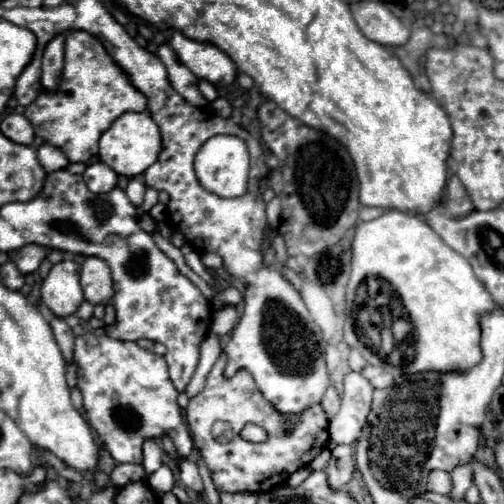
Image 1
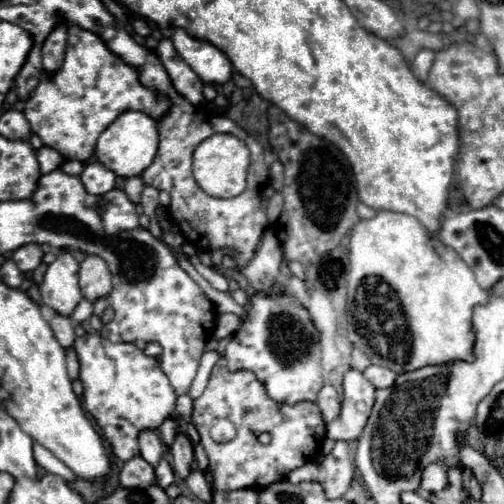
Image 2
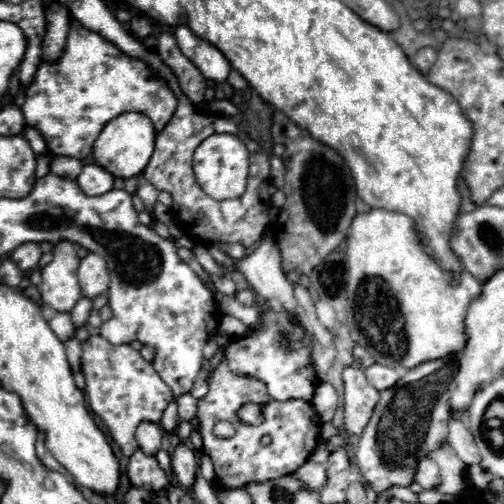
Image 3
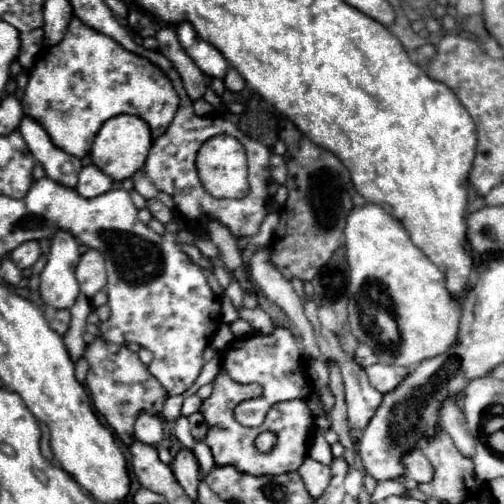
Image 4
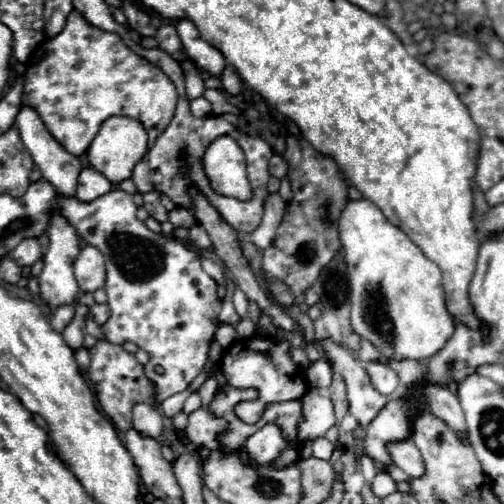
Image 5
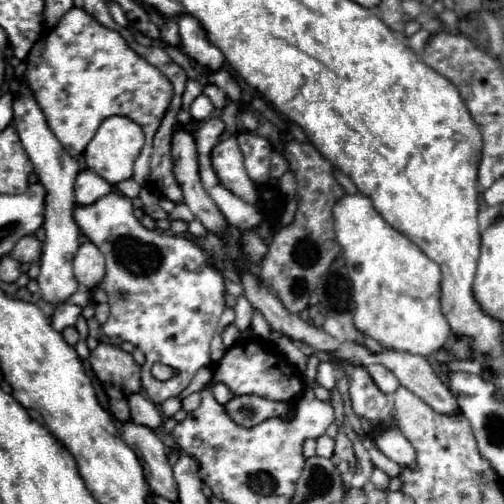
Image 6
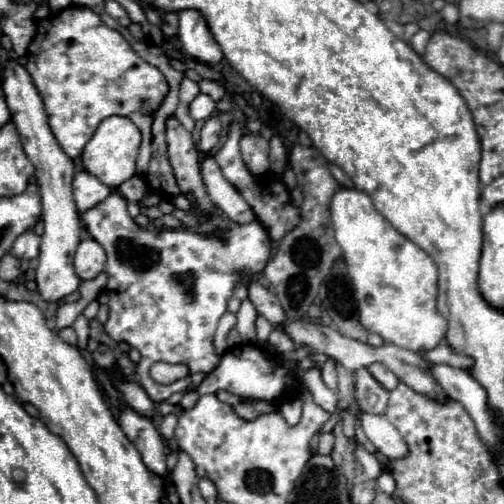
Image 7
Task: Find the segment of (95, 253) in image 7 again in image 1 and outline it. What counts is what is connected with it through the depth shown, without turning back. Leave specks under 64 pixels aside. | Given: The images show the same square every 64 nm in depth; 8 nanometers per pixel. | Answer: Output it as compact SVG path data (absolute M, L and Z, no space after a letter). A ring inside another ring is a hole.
M90 256L84 260L80 270L80 284L84 290L84 298L90 304L106 304L114 296L110 268L104 260Z

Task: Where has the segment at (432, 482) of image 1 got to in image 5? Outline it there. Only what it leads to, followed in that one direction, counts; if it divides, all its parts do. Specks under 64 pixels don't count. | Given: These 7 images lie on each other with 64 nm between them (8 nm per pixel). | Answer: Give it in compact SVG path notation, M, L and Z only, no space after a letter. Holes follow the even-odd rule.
M402 440L388 446L392 460L398 468L402 468L410 478L420 478L426 472L424 460L420 456L420 450L412 444L412 440Z

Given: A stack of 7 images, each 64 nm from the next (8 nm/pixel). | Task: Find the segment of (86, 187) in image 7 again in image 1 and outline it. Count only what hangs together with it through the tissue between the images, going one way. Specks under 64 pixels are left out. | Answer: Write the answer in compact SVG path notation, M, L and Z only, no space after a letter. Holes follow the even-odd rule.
M104 162L90 164L82 176L84 176L86 186L96 194L110 192L118 182L118 174L112 168L108 168Z

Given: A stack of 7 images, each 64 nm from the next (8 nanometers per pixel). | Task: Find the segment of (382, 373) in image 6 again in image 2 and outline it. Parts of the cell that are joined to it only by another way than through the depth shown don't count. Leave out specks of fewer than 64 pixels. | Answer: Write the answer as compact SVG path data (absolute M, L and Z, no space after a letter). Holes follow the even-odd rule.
M368 366L364 370L364 376L376 386L376 388L390 388L396 380L396 374L390 370L390 368L384 368L384 366Z

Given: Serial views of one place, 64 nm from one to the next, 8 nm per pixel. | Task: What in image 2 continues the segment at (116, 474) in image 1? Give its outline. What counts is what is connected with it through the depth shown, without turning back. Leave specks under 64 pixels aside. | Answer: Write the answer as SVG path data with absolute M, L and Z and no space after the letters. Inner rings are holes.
M136 456L120 468L118 480L124 488L146 490L148 486L154 484L154 468L142 456Z

